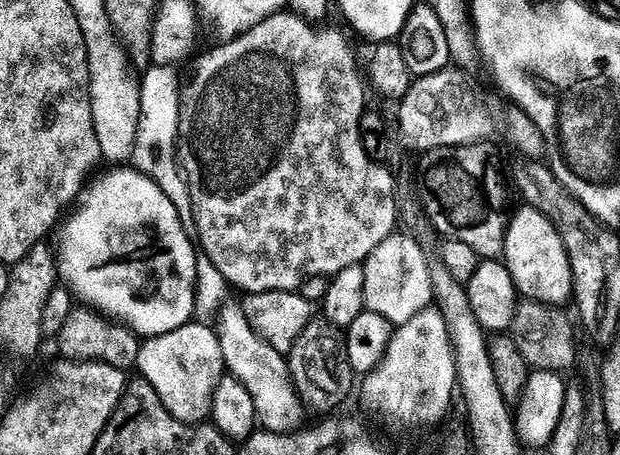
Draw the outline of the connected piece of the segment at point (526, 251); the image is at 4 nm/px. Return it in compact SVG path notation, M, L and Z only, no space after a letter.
M524 204L508 223L502 261L525 299L543 306L564 308L573 301L572 272L562 236L547 215Z

